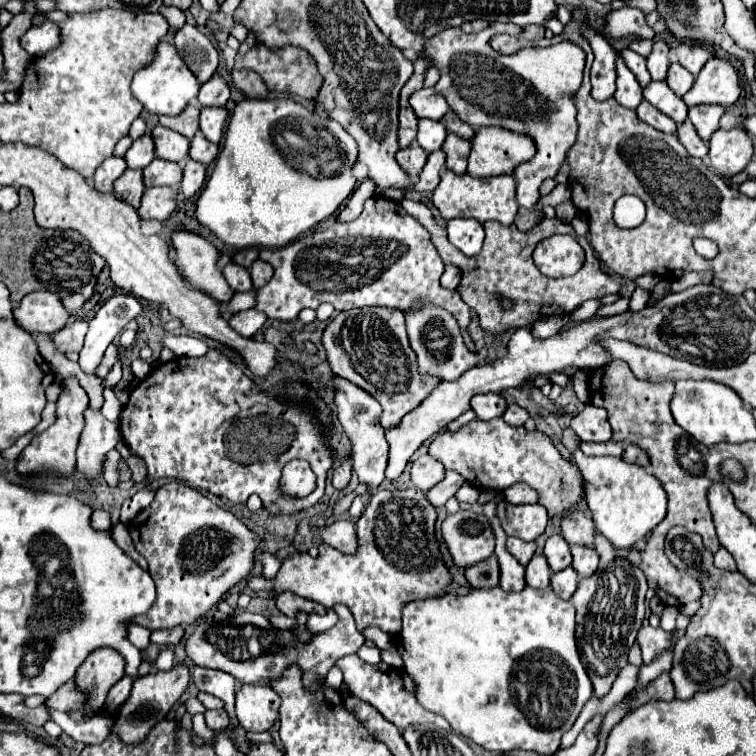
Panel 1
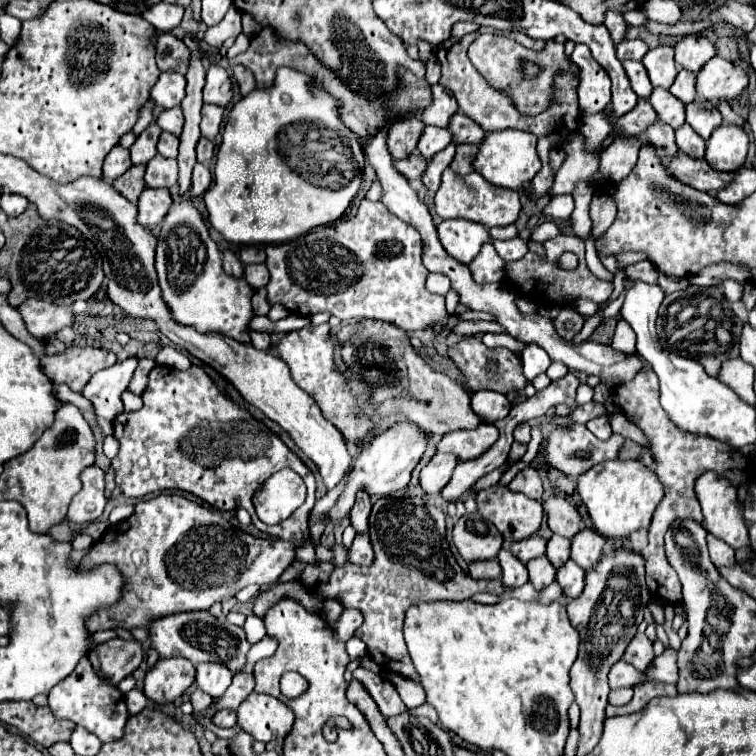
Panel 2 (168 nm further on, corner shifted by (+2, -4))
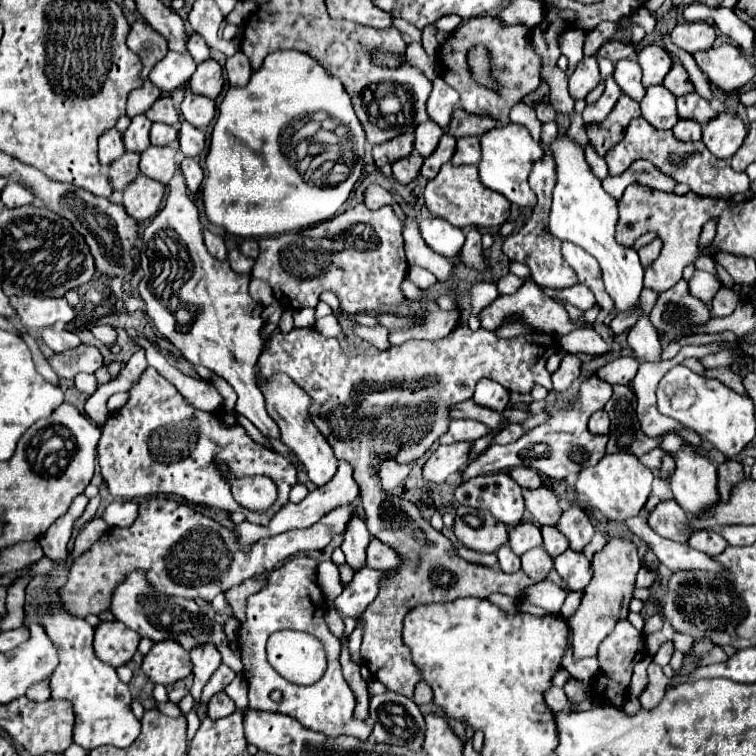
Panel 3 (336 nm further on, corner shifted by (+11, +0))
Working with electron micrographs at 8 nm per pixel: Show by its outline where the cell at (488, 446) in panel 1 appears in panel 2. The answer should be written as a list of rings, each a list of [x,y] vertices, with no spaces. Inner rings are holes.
[[[480,423],[474,429],[458,429],[452,433],[446,433],[442,441],[436,445],[438,453],[450,451],[452,455],[458,455],[458,461],[472,461],[478,459],[482,453],[486,453],[494,441],[498,441],[500,431],[492,423]]]

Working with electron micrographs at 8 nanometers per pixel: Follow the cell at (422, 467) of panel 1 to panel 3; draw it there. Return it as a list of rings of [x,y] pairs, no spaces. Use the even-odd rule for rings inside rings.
[[[451,443],[439,445],[423,467],[423,477],[433,483],[443,483],[449,475],[461,471],[469,461],[473,443]]]

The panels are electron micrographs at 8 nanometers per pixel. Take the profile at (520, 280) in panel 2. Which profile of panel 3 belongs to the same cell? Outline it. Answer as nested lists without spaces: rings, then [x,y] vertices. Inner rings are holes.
[[[563,243],[563,257],[567,259],[569,265],[573,265],[573,269],[579,277],[579,283],[587,285],[595,293],[597,303],[601,305],[601,309],[611,311],[613,309],[613,299],[607,295],[607,291],[603,287],[601,269],[599,269],[597,259],[593,259],[585,249],[581,249],[573,243]]]

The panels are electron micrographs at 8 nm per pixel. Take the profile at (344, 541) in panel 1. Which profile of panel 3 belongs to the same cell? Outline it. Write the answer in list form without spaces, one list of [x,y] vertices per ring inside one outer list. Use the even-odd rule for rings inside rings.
[[[371,539],[367,547],[367,567],[371,569],[399,569],[403,565],[403,557],[393,551],[389,545],[381,543],[379,539]]]

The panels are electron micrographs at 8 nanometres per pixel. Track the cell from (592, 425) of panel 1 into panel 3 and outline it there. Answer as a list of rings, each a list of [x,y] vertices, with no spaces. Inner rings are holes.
[[[597,411],[589,419],[589,431],[597,435],[605,435],[609,431],[609,415],[605,411]]]

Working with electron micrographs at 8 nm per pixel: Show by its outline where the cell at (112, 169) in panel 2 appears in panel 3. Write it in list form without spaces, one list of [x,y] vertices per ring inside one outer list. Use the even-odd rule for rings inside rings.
[[[113,127],[105,131],[99,139],[99,161],[103,167],[109,167],[115,159],[119,159],[125,153],[123,135]]]

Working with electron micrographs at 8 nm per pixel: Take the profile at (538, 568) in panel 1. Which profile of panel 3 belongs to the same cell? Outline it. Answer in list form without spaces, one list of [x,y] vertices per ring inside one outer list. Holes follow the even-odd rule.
[[[535,547],[531,551],[527,551],[521,557],[523,563],[523,571],[533,579],[533,581],[543,581],[547,577],[547,573],[553,569],[553,559],[545,553],[543,547]]]

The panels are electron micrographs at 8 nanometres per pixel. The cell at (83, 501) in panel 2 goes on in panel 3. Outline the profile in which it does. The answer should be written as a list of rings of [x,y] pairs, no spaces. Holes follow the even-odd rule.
[[[81,493],[69,507],[69,511],[53,523],[47,533],[39,539],[39,545],[43,547],[45,557],[49,557],[55,565],[53,569],[45,575],[45,581],[41,589],[47,593],[47,597],[37,597],[33,595],[31,599],[31,609],[37,617],[41,617],[41,627],[53,639],[53,645],[57,647],[59,653],[59,665],[55,673],[51,675],[51,697],[55,699],[69,699],[73,703],[75,711],[75,731],[73,739],[77,745],[83,749],[91,751],[101,745],[115,745],[119,749],[129,747],[139,731],[141,723],[131,711],[131,693],[129,687],[117,677],[115,668],[103,663],[95,655],[91,643],[93,643],[93,627],[85,619],[77,619],[65,611],[65,605],[61,601],[59,591],[65,587],[65,579],[69,575],[65,563],[69,559],[69,539],[71,539],[71,529],[75,519],[83,513],[85,505],[89,499]]]

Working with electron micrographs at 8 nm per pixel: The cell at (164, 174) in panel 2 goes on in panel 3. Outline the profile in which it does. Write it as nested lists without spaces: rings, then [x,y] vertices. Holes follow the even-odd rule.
[[[151,145],[151,147],[147,147],[141,153],[141,165],[139,167],[141,167],[143,175],[167,185],[179,169],[177,147],[173,147],[173,145],[167,145],[167,147]]]

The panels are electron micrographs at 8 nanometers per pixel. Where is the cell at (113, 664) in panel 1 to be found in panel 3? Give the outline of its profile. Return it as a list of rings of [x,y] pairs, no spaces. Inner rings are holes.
[[[111,621],[111,623],[99,623],[95,627],[93,647],[101,661],[105,661],[111,667],[121,667],[133,659],[139,641],[141,637],[133,629],[125,627],[119,621]]]

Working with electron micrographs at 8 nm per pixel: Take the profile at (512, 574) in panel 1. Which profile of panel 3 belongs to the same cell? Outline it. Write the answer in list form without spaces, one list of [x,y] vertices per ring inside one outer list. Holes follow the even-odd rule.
[[[503,545],[499,551],[497,551],[497,557],[499,557],[499,565],[505,573],[515,573],[521,569],[521,559],[511,551],[509,545]]]

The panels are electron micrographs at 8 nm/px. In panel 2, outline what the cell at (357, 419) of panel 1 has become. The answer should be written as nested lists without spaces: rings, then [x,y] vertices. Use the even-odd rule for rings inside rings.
[[[358,491],[358,499],[354,501],[354,507],[350,511],[350,521],[356,529],[356,533],[364,533],[368,529],[368,515],[372,509],[372,497],[366,491]]]

